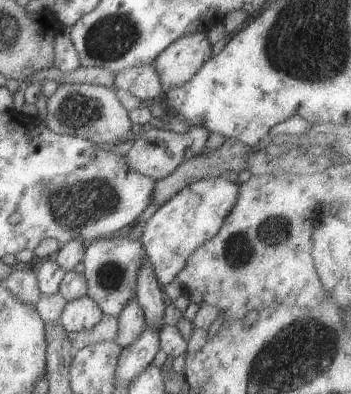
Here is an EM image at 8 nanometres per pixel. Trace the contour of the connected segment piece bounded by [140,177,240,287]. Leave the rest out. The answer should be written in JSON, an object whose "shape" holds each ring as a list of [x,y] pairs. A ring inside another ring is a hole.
{"shape":[[[210,177],[207,179],[200,179],[194,181],[190,186],[183,188],[168,199],[162,206],[159,206],[152,218],[146,223],[142,224],[140,234],[142,238],[140,242],[144,245],[146,256],[152,263],[154,274],[160,286],[166,286],[174,280],[176,274],[183,269],[188,257],[207,240],[215,237],[224,224],[225,218],[236,204],[239,195],[239,184],[231,182],[224,177]]]}

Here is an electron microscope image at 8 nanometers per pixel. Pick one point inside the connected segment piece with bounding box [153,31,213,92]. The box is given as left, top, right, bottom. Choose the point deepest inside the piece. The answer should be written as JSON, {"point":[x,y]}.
{"point":[178,63]}

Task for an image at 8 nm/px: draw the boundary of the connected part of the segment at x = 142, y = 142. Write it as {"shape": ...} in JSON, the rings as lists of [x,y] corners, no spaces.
{"shape":[[[151,129],[145,133],[144,136],[136,137],[135,143],[132,149],[126,154],[127,163],[134,169],[136,172],[143,174],[144,176],[153,178],[155,181],[158,179],[163,179],[167,177],[169,174],[172,174],[180,163],[186,159],[186,157],[190,154],[189,147],[192,146],[192,141],[190,138],[194,138],[194,132],[192,132],[192,136],[186,133],[177,133],[174,131],[169,131],[166,129]]]}

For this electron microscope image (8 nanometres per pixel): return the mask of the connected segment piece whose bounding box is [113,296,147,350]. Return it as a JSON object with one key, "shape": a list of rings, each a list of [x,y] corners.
{"shape":[[[137,296],[123,308],[117,319],[119,320],[118,330],[113,341],[124,350],[136,342],[147,324]]]}

